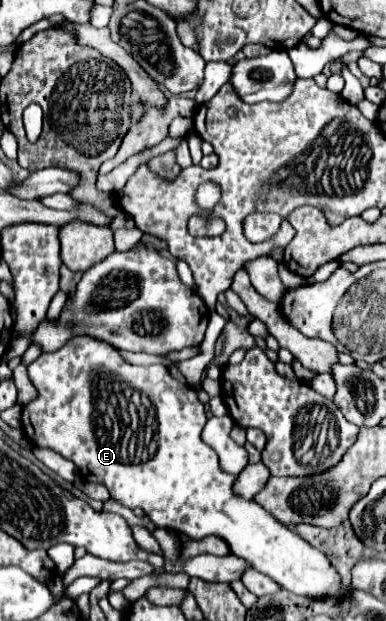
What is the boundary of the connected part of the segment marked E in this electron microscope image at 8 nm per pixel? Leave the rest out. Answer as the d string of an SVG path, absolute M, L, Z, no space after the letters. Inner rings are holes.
M79 336L57 352L41 354L27 370L33 386L39 390L39 398L23 406L25 436L35 446L51 448L71 460L85 482L103 484L111 498L121 500L127 508L143 508L157 528L187 532L193 540L205 536L223 538L235 556L243 558L289 592L303 596L333 596L335 602L347 600L349 592L339 588L339 574L325 554L275 520L255 500L245 500L233 492L237 478L221 470L217 452L201 440L207 416L197 392L175 380L167 366L129 364L109 342Z

